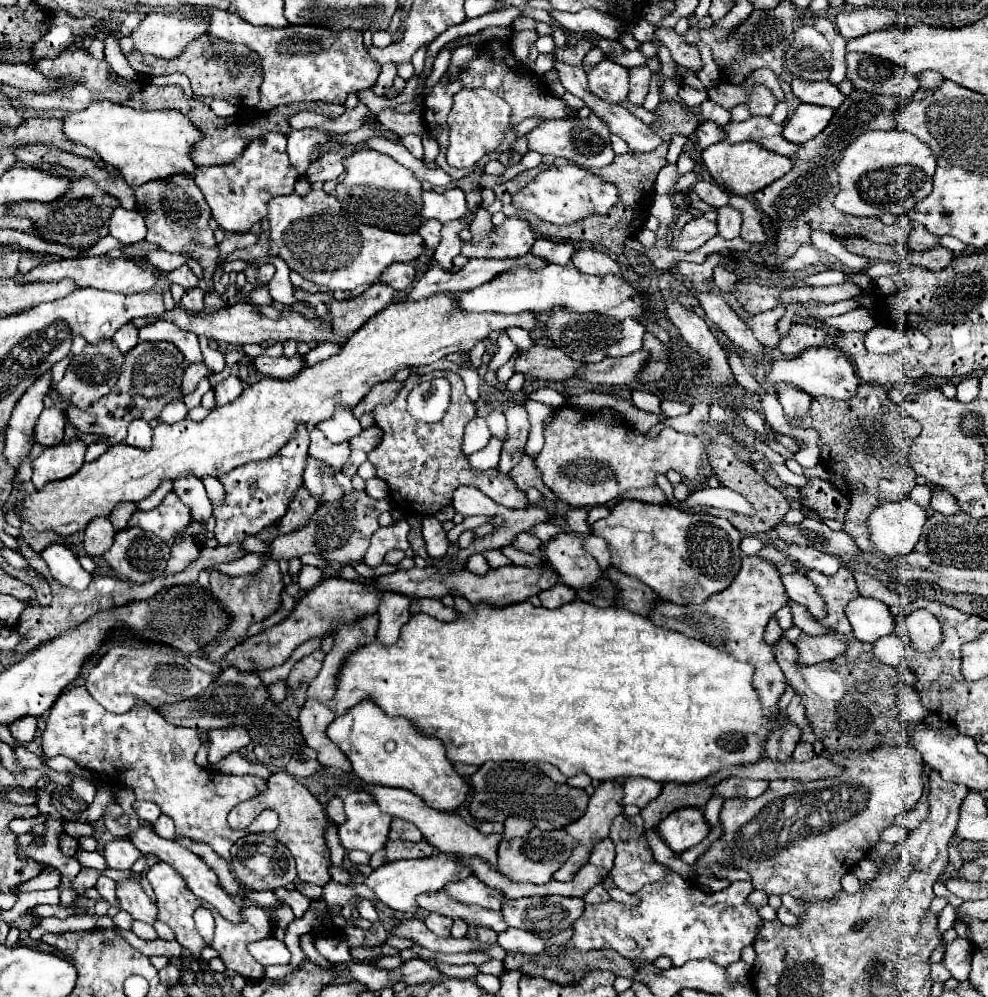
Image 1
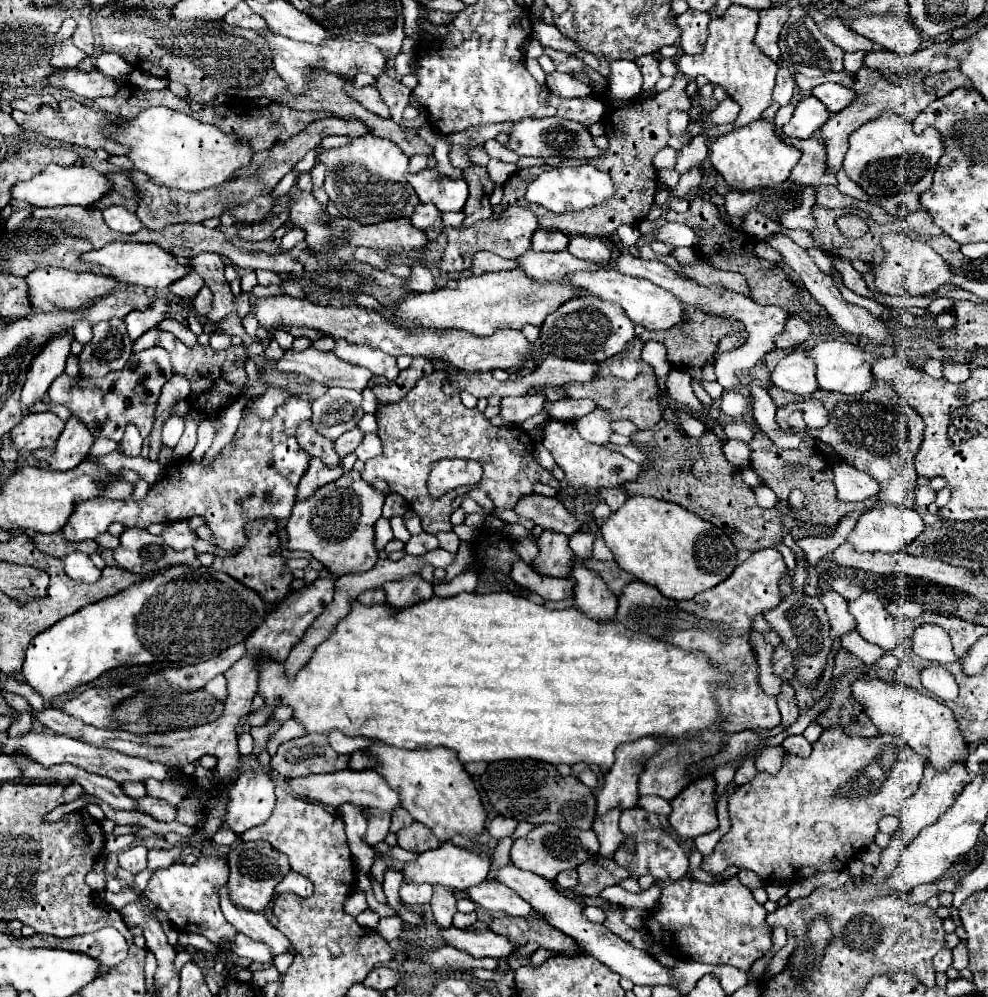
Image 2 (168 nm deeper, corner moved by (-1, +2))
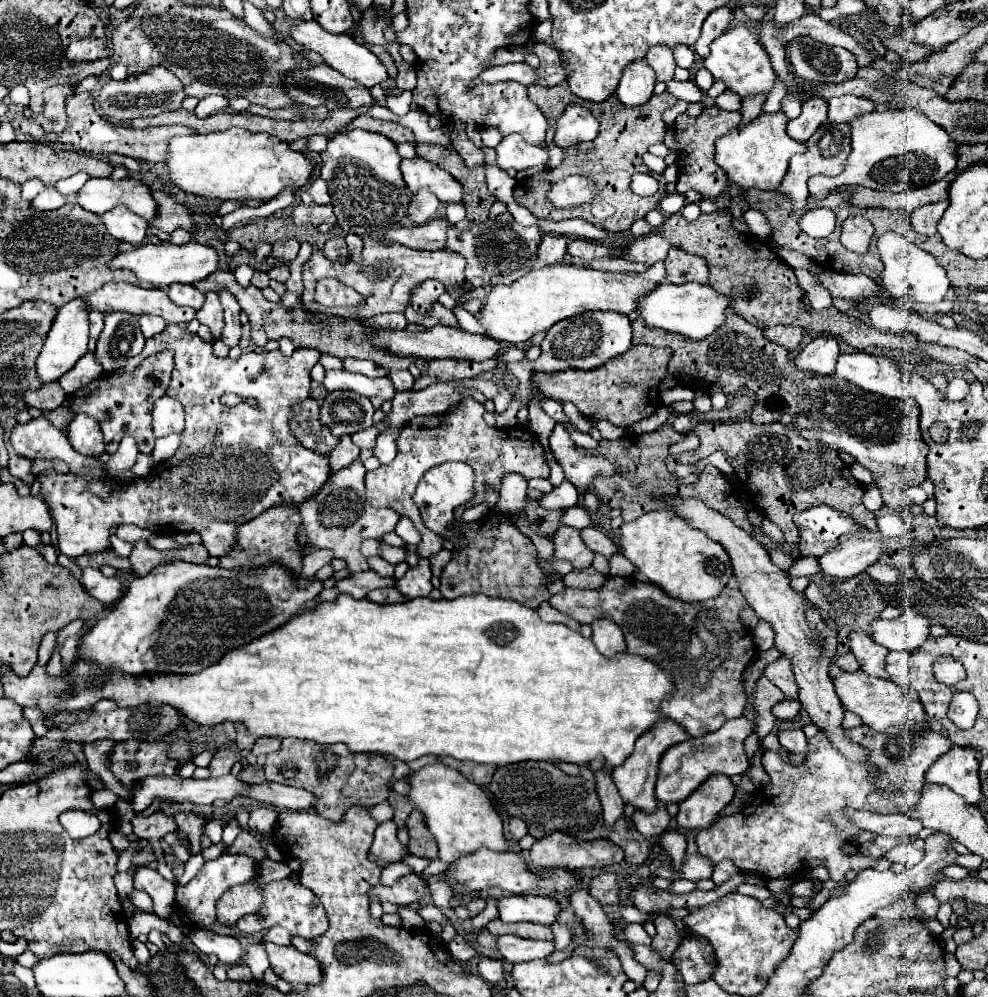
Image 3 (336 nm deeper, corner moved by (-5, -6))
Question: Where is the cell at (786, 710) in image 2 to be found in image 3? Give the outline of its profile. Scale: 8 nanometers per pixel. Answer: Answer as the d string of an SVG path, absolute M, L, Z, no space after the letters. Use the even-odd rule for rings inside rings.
M782 655L776 661L772 661L770 665L766 665L764 667L764 677L768 677L778 689L782 689L788 699L798 699L798 685L794 681L792 659L790 657Z

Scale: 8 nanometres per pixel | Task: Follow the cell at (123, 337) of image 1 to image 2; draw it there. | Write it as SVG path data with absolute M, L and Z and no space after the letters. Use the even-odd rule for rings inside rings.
M164 297L164 299L154 299L154 303L152 303L152 307L148 311L132 311L132 313L128 313L124 323L126 323L126 331L128 331L130 339L136 341L142 333L156 327L162 321L162 317L166 315L168 305L170 305L170 299Z

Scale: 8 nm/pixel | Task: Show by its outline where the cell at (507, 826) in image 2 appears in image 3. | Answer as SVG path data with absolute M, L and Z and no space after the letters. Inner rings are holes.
M516 817L510 819L510 835L512 835L514 841L520 841L526 833L528 833L528 827L522 819L516 819Z

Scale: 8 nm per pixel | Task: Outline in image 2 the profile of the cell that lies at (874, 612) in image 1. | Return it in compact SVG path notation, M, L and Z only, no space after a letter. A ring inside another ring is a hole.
M862 593L856 601L848 603L848 611L856 619L858 633L868 643L874 643L886 651L900 643L900 635L896 633L896 619L886 611L876 593Z

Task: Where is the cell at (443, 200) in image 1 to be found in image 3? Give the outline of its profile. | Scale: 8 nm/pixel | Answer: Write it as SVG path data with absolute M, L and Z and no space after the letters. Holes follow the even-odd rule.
M418 155L412 159L402 159L400 171L404 177L404 183L412 193L416 193L422 187L428 187L442 203L462 201L464 191L462 185L444 169L440 169L438 163L420 159Z

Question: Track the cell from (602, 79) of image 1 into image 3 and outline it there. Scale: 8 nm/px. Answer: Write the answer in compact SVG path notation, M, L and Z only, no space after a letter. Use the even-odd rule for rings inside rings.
M638 59L638 61L632 61L624 69L616 95L624 105L636 107L636 105L646 103L652 97L654 83L656 83L656 75L652 67L644 59Z

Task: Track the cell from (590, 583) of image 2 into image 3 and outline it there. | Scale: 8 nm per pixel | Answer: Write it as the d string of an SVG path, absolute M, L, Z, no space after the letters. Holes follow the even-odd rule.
M598 619L596 623L592 623L592 641L596 649L608 659L626 651L622 629L612 623L612 619Z

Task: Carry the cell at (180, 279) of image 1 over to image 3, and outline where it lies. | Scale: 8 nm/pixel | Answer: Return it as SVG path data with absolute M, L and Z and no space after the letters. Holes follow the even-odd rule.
M172 285L168 289L168 297L176 305L186 305L192 309L200 309L204 303L204 293L196 291L196 287L192 287L192 285Z

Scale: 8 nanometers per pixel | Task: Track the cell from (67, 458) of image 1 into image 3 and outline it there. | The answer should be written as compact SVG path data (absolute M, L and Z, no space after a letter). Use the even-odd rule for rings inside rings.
M78 413L76 419L70 423L68 429L70 435L70 445L88 457L96 457L104 453L104 441L102 441L102 429L100 423L96 423L94 417Z

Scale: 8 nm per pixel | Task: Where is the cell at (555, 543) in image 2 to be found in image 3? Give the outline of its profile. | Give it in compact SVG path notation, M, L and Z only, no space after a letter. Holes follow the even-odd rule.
M560 527L554 535L554 555L558 559L568 559L574 569L586 569L592 565L594 553L586 547L580 531L574 527Z

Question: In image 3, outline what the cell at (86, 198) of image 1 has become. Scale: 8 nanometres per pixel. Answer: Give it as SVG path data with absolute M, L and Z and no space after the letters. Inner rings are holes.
M154 191L154 199L160 207L160 215L156 215L156 223L150 223L152 227L166 231L166 233L172 233L178 227L182 227L188 233L192 233L196 229L196 223L192 221L192 215L184 205L176 203L164 191Z

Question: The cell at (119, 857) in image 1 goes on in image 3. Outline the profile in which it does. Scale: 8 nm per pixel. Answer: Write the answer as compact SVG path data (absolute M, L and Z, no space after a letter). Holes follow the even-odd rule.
M138 867L134 873L134 889L146 891L152 897L154 913L158 917L164 917L164 919L170 917L172 905L174 905L174 891L176 891L176 885L172 881L164 879L154 869Z

